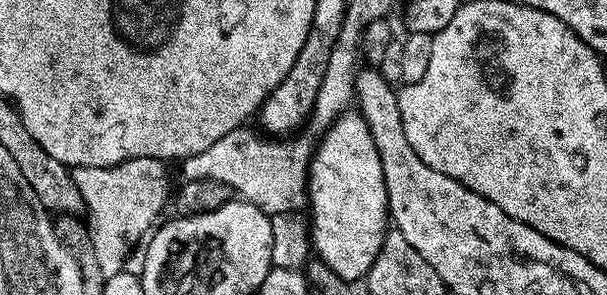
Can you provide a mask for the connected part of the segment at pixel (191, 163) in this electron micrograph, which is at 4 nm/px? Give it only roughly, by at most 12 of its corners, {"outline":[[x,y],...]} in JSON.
{"outline":[[308,120],[272,138],[242,126],[182,161],[272,215],[308,201]]}

